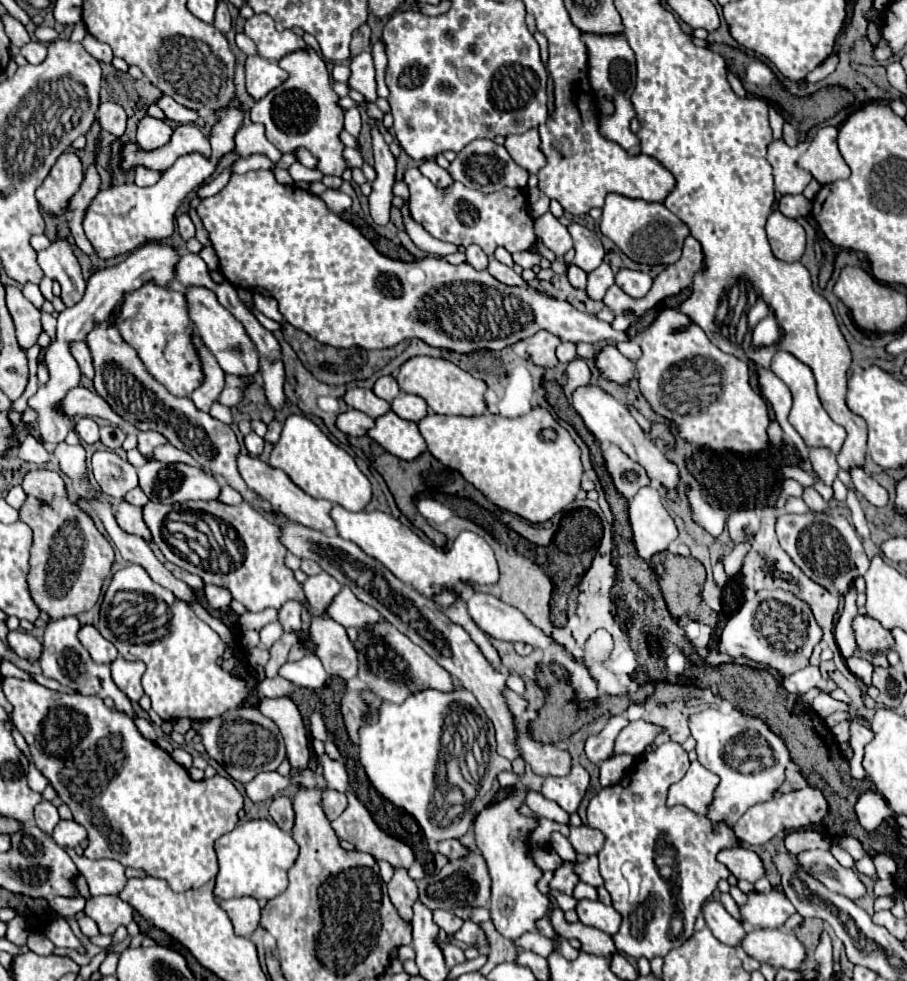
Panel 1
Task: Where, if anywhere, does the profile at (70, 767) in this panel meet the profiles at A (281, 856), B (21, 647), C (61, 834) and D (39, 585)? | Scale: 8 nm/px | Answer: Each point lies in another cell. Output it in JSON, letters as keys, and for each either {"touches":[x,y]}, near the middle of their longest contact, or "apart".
{"A":{"touches":[216,852]},"B":"apart","C":{"touches":[83,826]},"D":"apart"}

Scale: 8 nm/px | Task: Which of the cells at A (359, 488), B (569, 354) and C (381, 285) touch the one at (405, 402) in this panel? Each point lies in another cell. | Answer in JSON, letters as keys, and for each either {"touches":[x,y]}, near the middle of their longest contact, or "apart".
{"A":"apart","B":"apart","C":"apart"}

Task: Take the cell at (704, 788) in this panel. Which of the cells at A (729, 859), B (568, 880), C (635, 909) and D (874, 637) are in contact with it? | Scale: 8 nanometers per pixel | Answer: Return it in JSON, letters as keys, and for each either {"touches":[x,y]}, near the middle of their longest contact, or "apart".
{"A":"apart","B":"apart","C":{"touches":[681,804]},"D":"apart"}

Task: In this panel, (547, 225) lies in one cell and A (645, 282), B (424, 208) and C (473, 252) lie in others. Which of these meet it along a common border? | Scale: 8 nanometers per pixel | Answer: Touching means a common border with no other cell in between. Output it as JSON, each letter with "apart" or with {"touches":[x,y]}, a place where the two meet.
{"A":"apart","B":{"touches":[534,230]},"C":"apart"}

